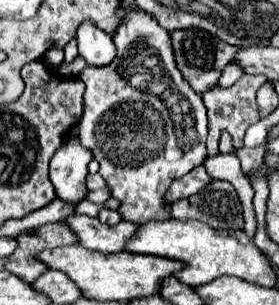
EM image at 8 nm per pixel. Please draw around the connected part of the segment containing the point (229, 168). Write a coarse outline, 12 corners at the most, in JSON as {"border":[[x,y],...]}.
{"border":[[216,154],[204,162],[214,180],[232,182],[244,206],[244,232],[256,234],[254,190],[236,154]]}

